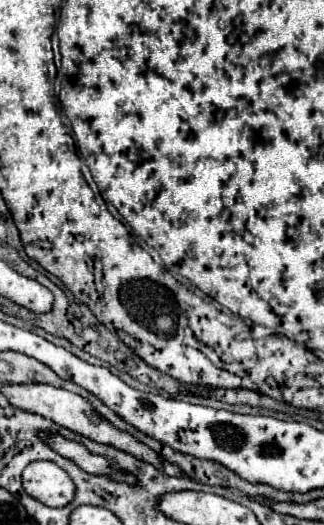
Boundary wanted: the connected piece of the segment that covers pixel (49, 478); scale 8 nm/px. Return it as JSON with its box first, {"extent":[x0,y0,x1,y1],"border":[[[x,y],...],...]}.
{"extent":[22,461,76,507],"border":[[[34,461],[22,473],[24,491],[48,507],[64,507],[76,495],[70,475],[52,461]]]}

